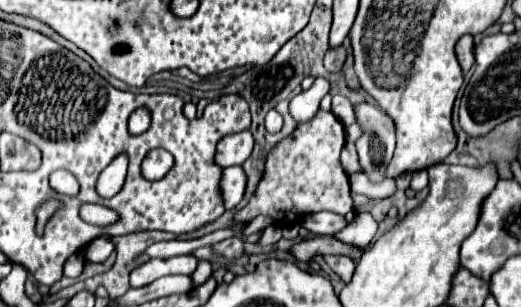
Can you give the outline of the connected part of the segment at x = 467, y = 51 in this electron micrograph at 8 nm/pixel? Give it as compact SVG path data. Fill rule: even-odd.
M464 35L458 43L456 43L456 59L462 67L462 71L468 71L474 65L474 39L470 35Z

